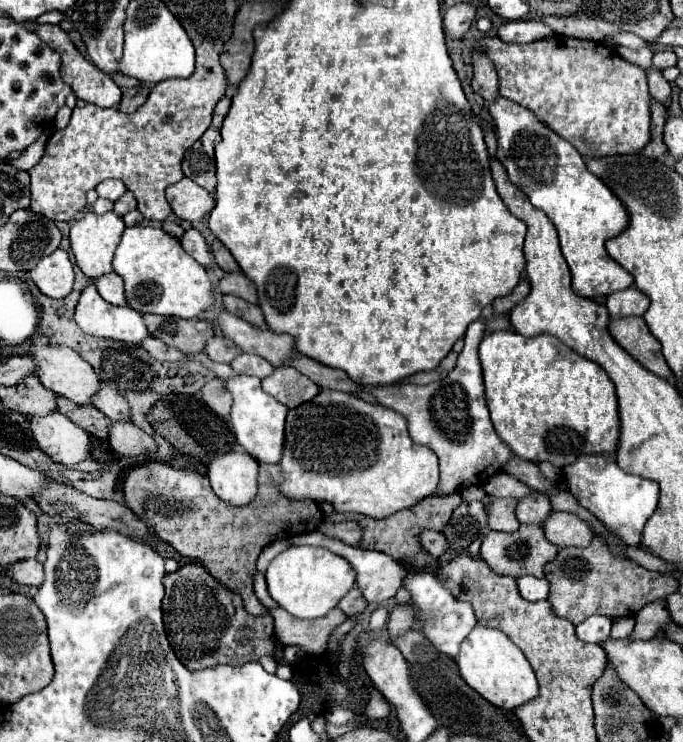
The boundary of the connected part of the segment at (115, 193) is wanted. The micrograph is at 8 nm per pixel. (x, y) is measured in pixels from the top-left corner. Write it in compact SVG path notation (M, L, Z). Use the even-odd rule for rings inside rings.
M105 179L103 183L97 185L95 191L97 191L99 197L103 197L103 199L117 201L117 199L127 191L127 187L123 185L123 181L117 181L117 179Z

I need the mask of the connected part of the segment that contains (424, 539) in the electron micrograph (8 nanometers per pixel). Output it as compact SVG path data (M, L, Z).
M423 531L423 533L419 535L419 541L421 541L421 545L423 545L433 557L437 557L437 559L447 551L447 539L443 537L443 533Z

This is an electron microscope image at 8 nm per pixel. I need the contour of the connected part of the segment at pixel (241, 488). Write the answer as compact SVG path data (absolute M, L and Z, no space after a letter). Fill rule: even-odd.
M237 451L217 455L209 463L209 481L219 499L233 507L249 505L257 493L259 463Z

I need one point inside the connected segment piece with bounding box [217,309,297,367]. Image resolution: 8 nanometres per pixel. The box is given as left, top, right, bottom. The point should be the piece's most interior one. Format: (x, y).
(278, 349)

